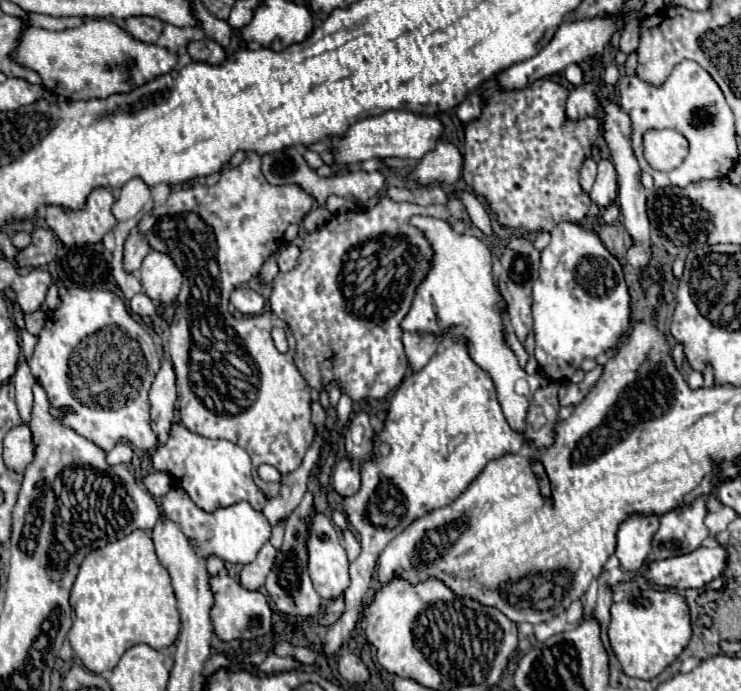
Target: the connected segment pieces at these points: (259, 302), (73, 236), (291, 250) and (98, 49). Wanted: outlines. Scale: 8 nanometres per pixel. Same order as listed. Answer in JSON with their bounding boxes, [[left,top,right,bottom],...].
[[230,288,264,314],[46,188,116,246],[278,244,300,272],[10,18,178,100]]

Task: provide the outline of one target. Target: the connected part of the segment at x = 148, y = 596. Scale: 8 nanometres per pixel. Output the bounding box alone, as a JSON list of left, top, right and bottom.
[68,530,180,674]

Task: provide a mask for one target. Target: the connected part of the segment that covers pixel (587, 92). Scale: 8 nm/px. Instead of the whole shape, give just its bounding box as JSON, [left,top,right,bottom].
[566,82,600,120]

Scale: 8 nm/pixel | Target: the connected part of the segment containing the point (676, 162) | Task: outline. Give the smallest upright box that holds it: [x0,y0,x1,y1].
[642,130,688,172]

